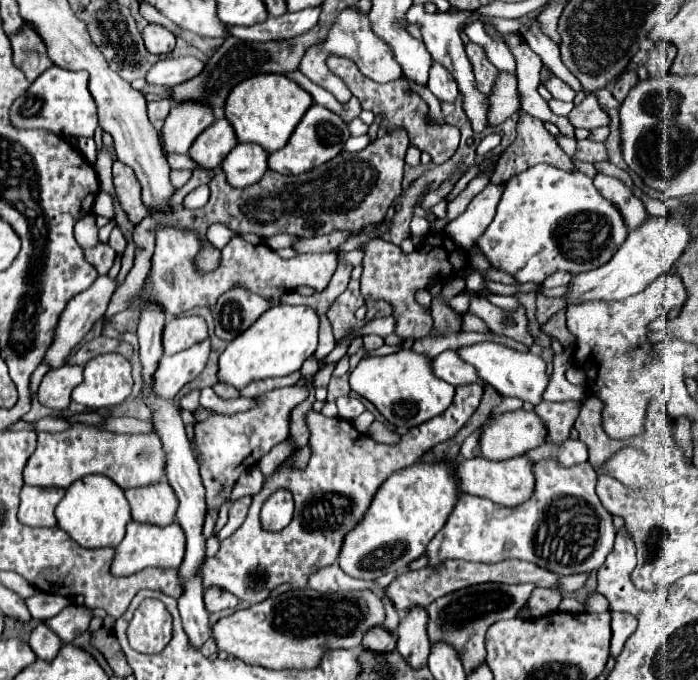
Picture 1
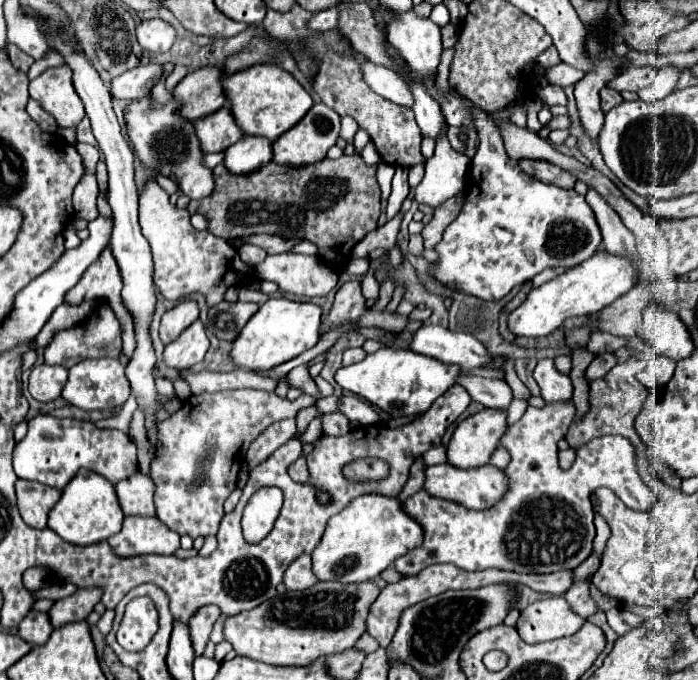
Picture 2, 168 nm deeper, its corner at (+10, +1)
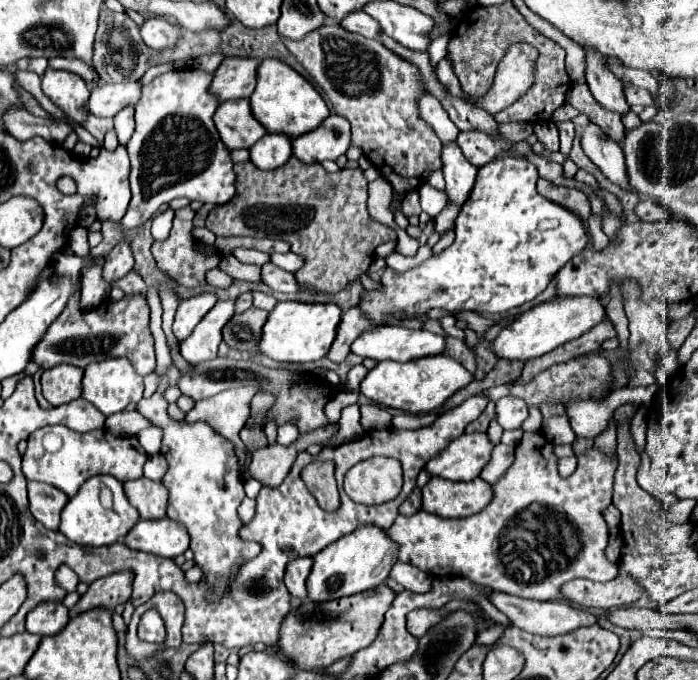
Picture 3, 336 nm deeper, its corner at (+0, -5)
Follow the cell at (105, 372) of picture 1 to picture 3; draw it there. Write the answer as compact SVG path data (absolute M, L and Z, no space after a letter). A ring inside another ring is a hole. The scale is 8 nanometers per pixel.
M109 358L103 362L95 362L85 368L83 374L83 394L87 402L91 402L105 416L125 410L129 404L137 404L143 398L143 378L131 368L131 362L125 358Z

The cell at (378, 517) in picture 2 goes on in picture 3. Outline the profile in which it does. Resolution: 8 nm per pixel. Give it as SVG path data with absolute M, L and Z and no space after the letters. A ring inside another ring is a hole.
M361 524L351 534L335 540L335 544L329 544L313 558L315 564L307 580L309 598L315 602L325 602L373 590L389 578L389 572L397 562L397 554L399 554L399 544L391 540L387 530L379 528L377 524Z

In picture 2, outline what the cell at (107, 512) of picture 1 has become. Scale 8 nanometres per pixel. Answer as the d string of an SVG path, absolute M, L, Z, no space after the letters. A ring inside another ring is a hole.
M79 470L75 478L61 490L59 502L49 512L49 528L71 544L87 546L103 542L109 536L117 534L121 530L123 518L125 514L117 502L113 484L107 482L101 474L95 474L91 470Z

